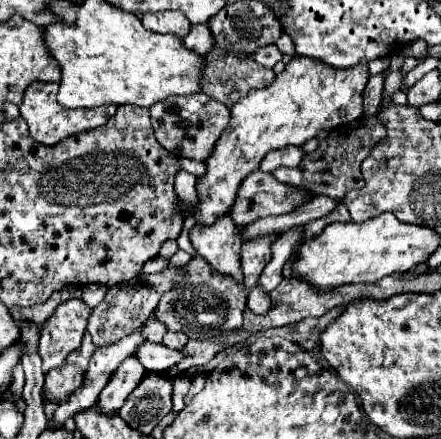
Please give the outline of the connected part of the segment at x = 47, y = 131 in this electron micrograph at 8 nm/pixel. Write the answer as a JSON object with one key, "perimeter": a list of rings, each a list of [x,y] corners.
{"perimeter":[[[35,81],[35,83],[31,83],[31,85],[25,89],[23,103],[19,105],[21,117],[23,117],[23,119],[27,121],[27,125],[29,125],[31,137],[37,139],[37,141],[43,143],[43,145],[55,145],[55,143],[59,143],[59,141],[65,139],[65,137],[71,137],[71,135],[77,135],[77,133],[83,133],[83,131],[101,127],[101,125],[107,123],[109,117],[112,117],[116,113],[118,105],[103,105],[90,109],[67,109],[67,107],[61,107],[61,105],[57,103],[57,89],[59,89],[59,83]]]}

